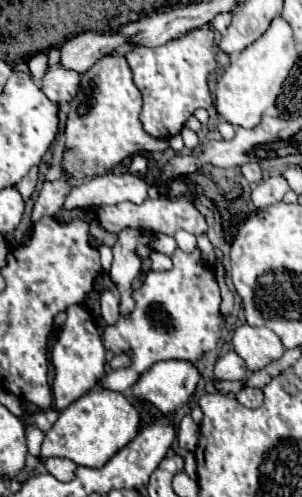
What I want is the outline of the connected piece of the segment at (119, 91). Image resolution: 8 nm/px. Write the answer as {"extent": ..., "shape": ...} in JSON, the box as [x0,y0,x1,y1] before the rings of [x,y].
{"extent":[46,55,168,181],"shape":[[[106,55],[92,69],[80,75],[78,95],[68,103],[68,129],[66,147],[72,151],[64,155],[60,167],[50,167],[46,181],[56,181],[62,175],[62,167],[74,179],[104,175],[112,171],[124,159],[138,153],[158,153],[168,149],[166,137],[152,137],[144,133],[140,125],[142,97],[132,81],[132,69],[124,55]]]}

